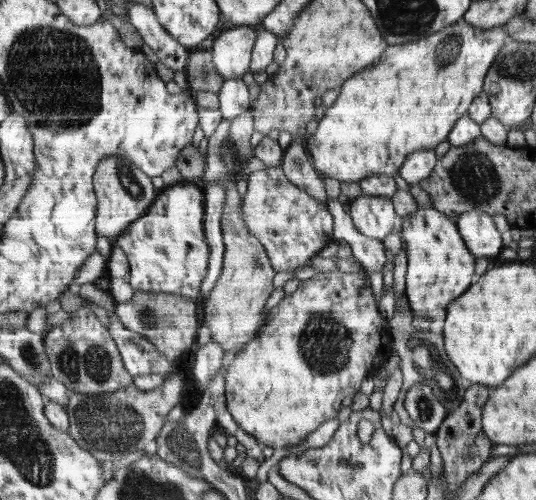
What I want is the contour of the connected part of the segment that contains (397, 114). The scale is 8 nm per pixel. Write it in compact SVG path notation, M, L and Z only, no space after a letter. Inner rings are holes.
M461 19L429 37L389 47L383 61L345 81L335 105L326 109L316 132L307 139L315 170L339 182L359 182L379 174L393 177L399 173L412 154L433 150L449 136L459 117L465 115L474 98L482 92L487 70L508 40L509 34L503 27L475 29Z

